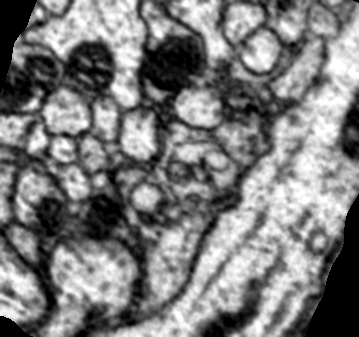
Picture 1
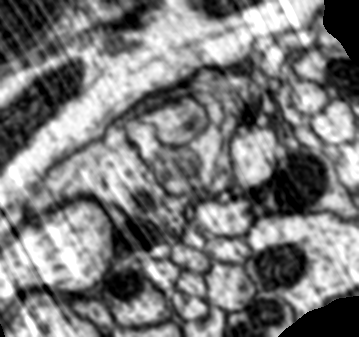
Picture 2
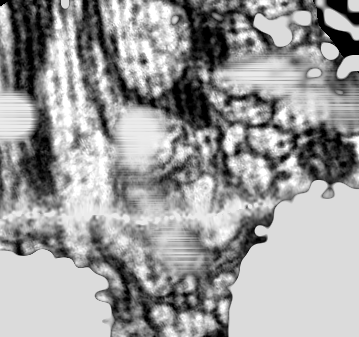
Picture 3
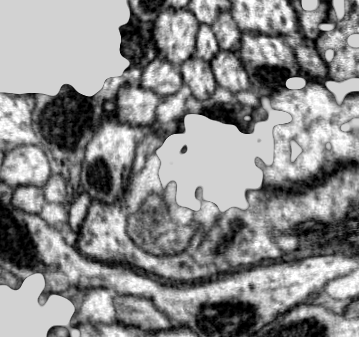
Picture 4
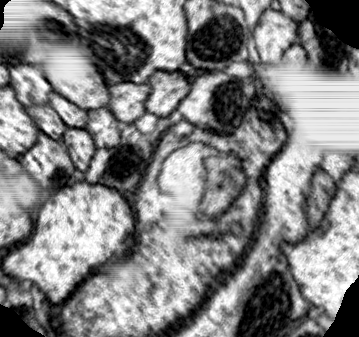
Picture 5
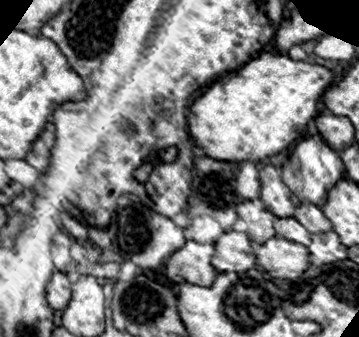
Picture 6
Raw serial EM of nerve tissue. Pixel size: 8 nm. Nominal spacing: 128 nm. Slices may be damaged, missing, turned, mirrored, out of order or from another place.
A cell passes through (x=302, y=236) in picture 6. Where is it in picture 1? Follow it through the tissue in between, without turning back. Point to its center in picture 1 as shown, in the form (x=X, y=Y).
(x=62, y=149)

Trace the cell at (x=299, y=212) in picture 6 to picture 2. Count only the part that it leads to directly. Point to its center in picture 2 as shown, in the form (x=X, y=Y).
(x=189, y=308)

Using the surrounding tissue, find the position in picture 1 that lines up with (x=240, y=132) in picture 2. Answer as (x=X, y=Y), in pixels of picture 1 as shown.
(x=211, y=126)

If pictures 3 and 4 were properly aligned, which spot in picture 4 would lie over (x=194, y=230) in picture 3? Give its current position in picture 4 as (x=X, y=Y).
(x=107, y=192)

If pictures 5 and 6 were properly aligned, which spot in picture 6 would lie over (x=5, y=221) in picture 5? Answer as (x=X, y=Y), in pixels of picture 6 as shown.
(x=349, y=98)

